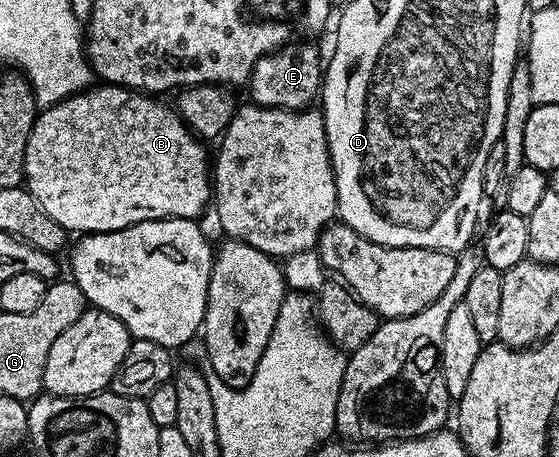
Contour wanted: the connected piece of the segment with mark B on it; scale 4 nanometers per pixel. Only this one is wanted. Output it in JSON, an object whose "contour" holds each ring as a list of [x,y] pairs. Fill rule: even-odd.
{"contour":[[[99,83],[91,86],[75,96],[61,100],[59,104],[52,105],[51,108],[42,108],[37,113],[35,124],[32,126],[31,133],[28,135],[26,157],[23,162],[25,172],[25,187],[40,202],[42,209],[48,214],[48,218],[56,218],[60,226],[64,226],[67,233],[89,234],[91,232],[115,232],[124,230],[133,224],[139,224],[145,220],[193,220],[199,219],[198,215],[205,210],[206,204],[212,200],[212,160],[206,157],[207,145],[199,137],[191,132],[190,127],[182,120],[173,107],[161,104],[161,99],[145,92],[135,92],[132,88],[122,88],[118,84]]]}

